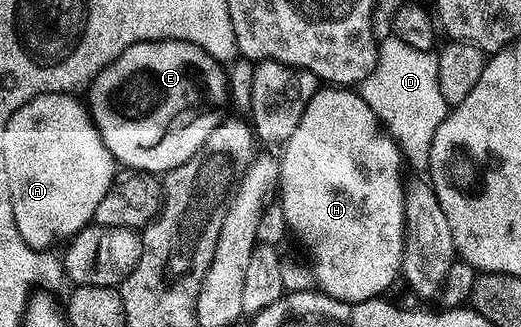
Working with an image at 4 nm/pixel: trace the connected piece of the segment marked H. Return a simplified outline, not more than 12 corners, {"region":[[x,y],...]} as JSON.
{"region":[[325,85],[283,145],[285,225],[324,294],[384,296],[405,260],[403,156]]}

